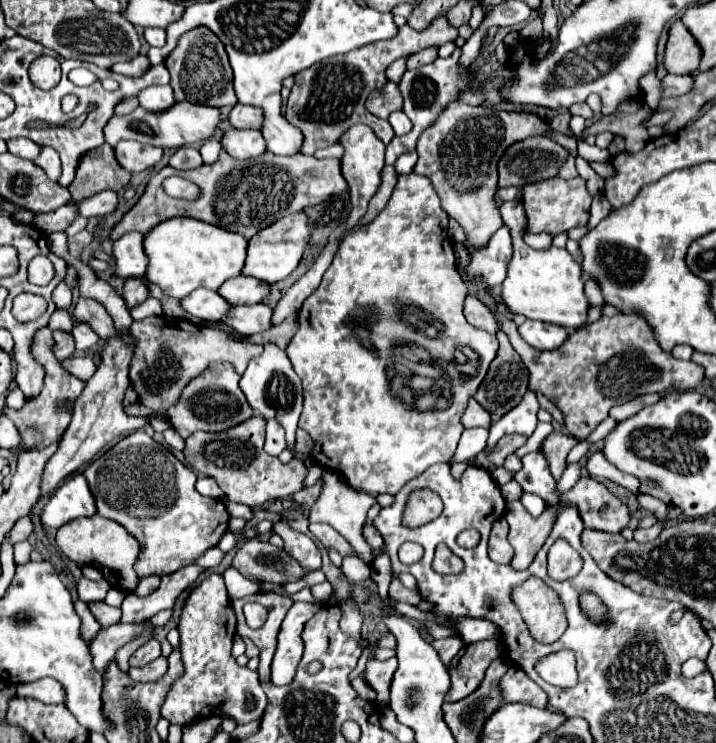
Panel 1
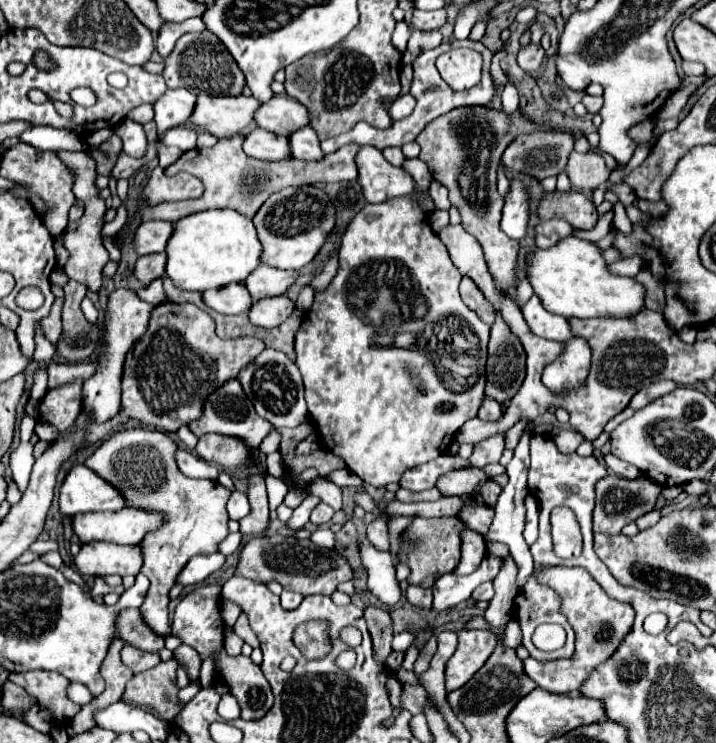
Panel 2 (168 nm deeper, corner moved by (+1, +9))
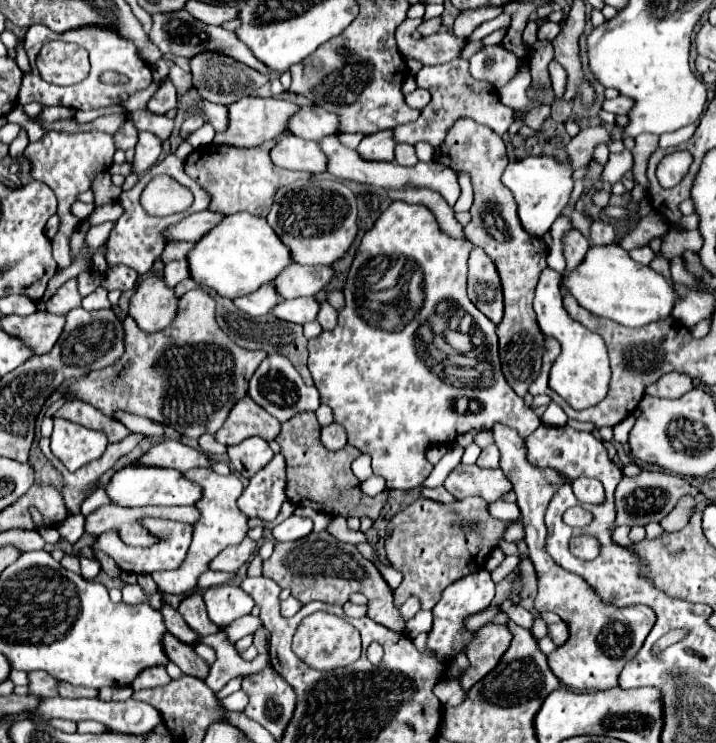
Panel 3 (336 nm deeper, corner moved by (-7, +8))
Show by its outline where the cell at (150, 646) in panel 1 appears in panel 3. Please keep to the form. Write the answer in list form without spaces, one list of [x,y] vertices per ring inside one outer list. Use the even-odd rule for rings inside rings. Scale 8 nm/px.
[[[153,667],[153,669],[145,669],[145,673],[141,673],[137,677],[137,681],[133,681],[133,691],[141,691],[141,689],[149,689],[149,687],[161,687],[167,685],[171,681],[171,677],[167,675],[165,667]]]

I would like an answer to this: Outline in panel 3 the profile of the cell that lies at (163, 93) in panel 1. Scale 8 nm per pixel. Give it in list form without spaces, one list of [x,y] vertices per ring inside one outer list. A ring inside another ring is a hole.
[[[201,101],[199,107],[205,109],[207,119],[209,119],[209,123],[215,127],[217,133],[227,131],[227,125],[229,125],[229,111],[227,111],[225,105],[217,105],[217,103],[209,103],[209,101]]]

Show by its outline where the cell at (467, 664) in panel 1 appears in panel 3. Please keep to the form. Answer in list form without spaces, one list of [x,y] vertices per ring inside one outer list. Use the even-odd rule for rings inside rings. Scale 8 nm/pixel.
[[[487,623],[479,629],[479,635],[469,645],[467,657],[469,657],[469,673],[461,677],[461,685],[465,691],[469,691],[477,681],[481,681],[495,665],[499,663],[501,655],[509,649],[513,639],[513,633],[507,625],[495,625]]]

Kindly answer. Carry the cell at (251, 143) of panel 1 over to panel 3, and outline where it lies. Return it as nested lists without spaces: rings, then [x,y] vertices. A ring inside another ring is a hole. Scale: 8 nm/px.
[[[283,135],[277,147],[271,153],[273,163],[291,171],[307,171],[307,173],[325,173],[327,157],[321,151],[319,143],[305,141],[295,135]]]

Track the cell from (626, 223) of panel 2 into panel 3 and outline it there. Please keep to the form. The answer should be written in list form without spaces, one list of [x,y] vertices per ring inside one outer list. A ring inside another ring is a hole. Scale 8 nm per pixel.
[[[649,247],[633,249],[633,251],[629,251],[629,255],[631,255],[631,259],[635,259],[637,263],[643,263],[643,265],[649,265],[649,263],[651,263],[651,259],[655,257],[655,253],[653,253]]]

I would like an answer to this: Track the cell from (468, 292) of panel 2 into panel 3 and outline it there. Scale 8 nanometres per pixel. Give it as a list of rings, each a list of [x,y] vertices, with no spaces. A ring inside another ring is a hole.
[[[483,249],[471,253],[469,257],[469,273],[467,273],[467,293],[473,305],[487,315],[495,325],[499,325],[503,317],[503,291],[501,279],[495,263]]]

